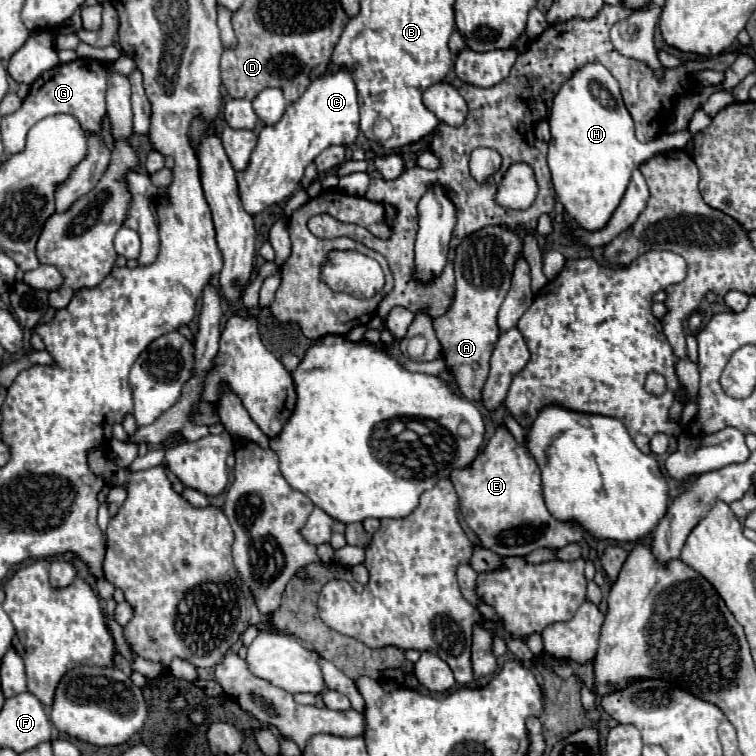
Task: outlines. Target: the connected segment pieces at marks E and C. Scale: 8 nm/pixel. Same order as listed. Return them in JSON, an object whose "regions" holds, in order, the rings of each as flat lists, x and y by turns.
{"regions":[[[506,428,496,430,484,452,476,456,470,468,454,470,452,482,462,502,464,522,468,518,466,524,476,534,482,548,500,556,524,556,534,548,560,550,584,536,580,526,560,522,548,512,542,496,540,468,528,450,520,446]],[[326,70,314,78,306,92,288,104,280,122,262,128,258,146,252,152,246,170,238,172,240,198,250,214,258,214,264,206,278,204,298,190,304,170,314,158,334,144,352,144,358,136,358,92,350,70]]]}

